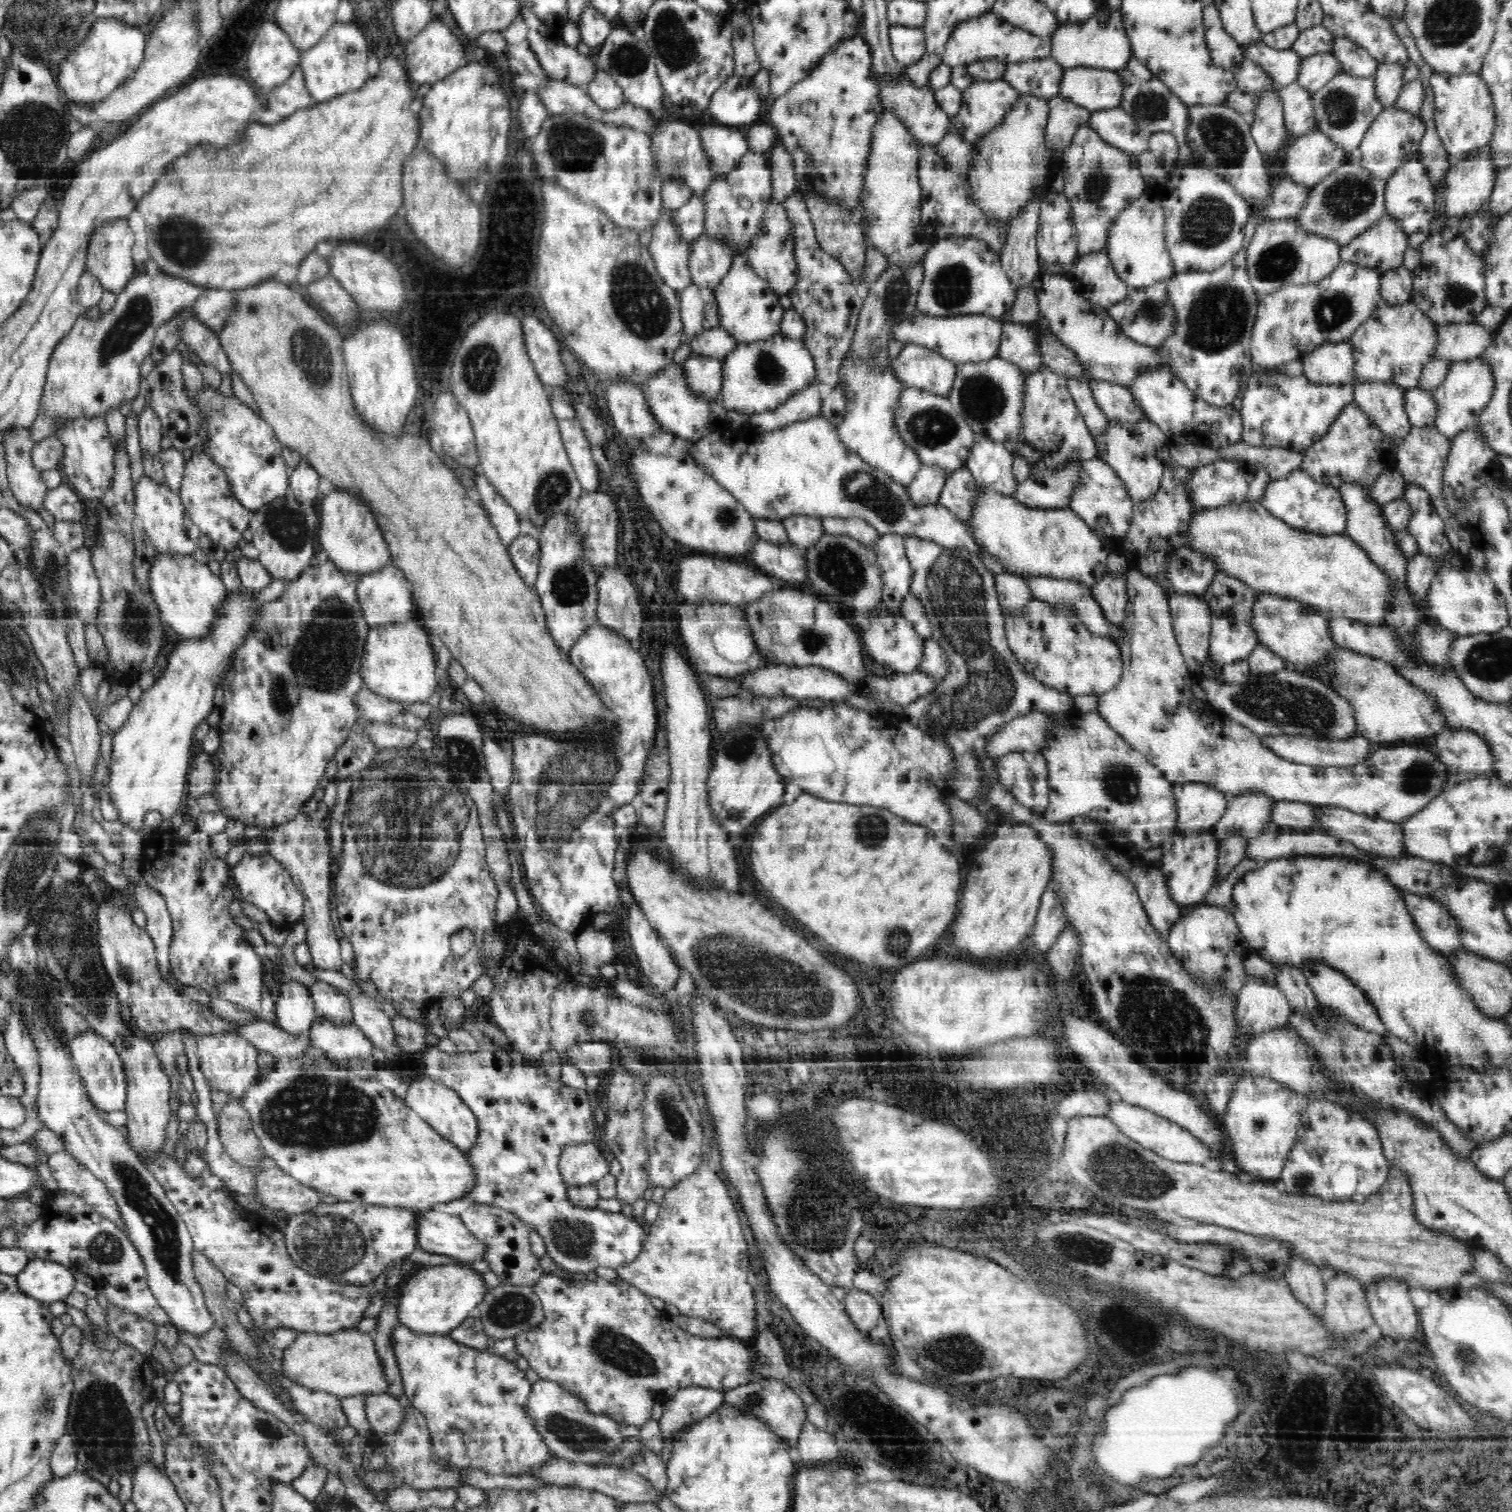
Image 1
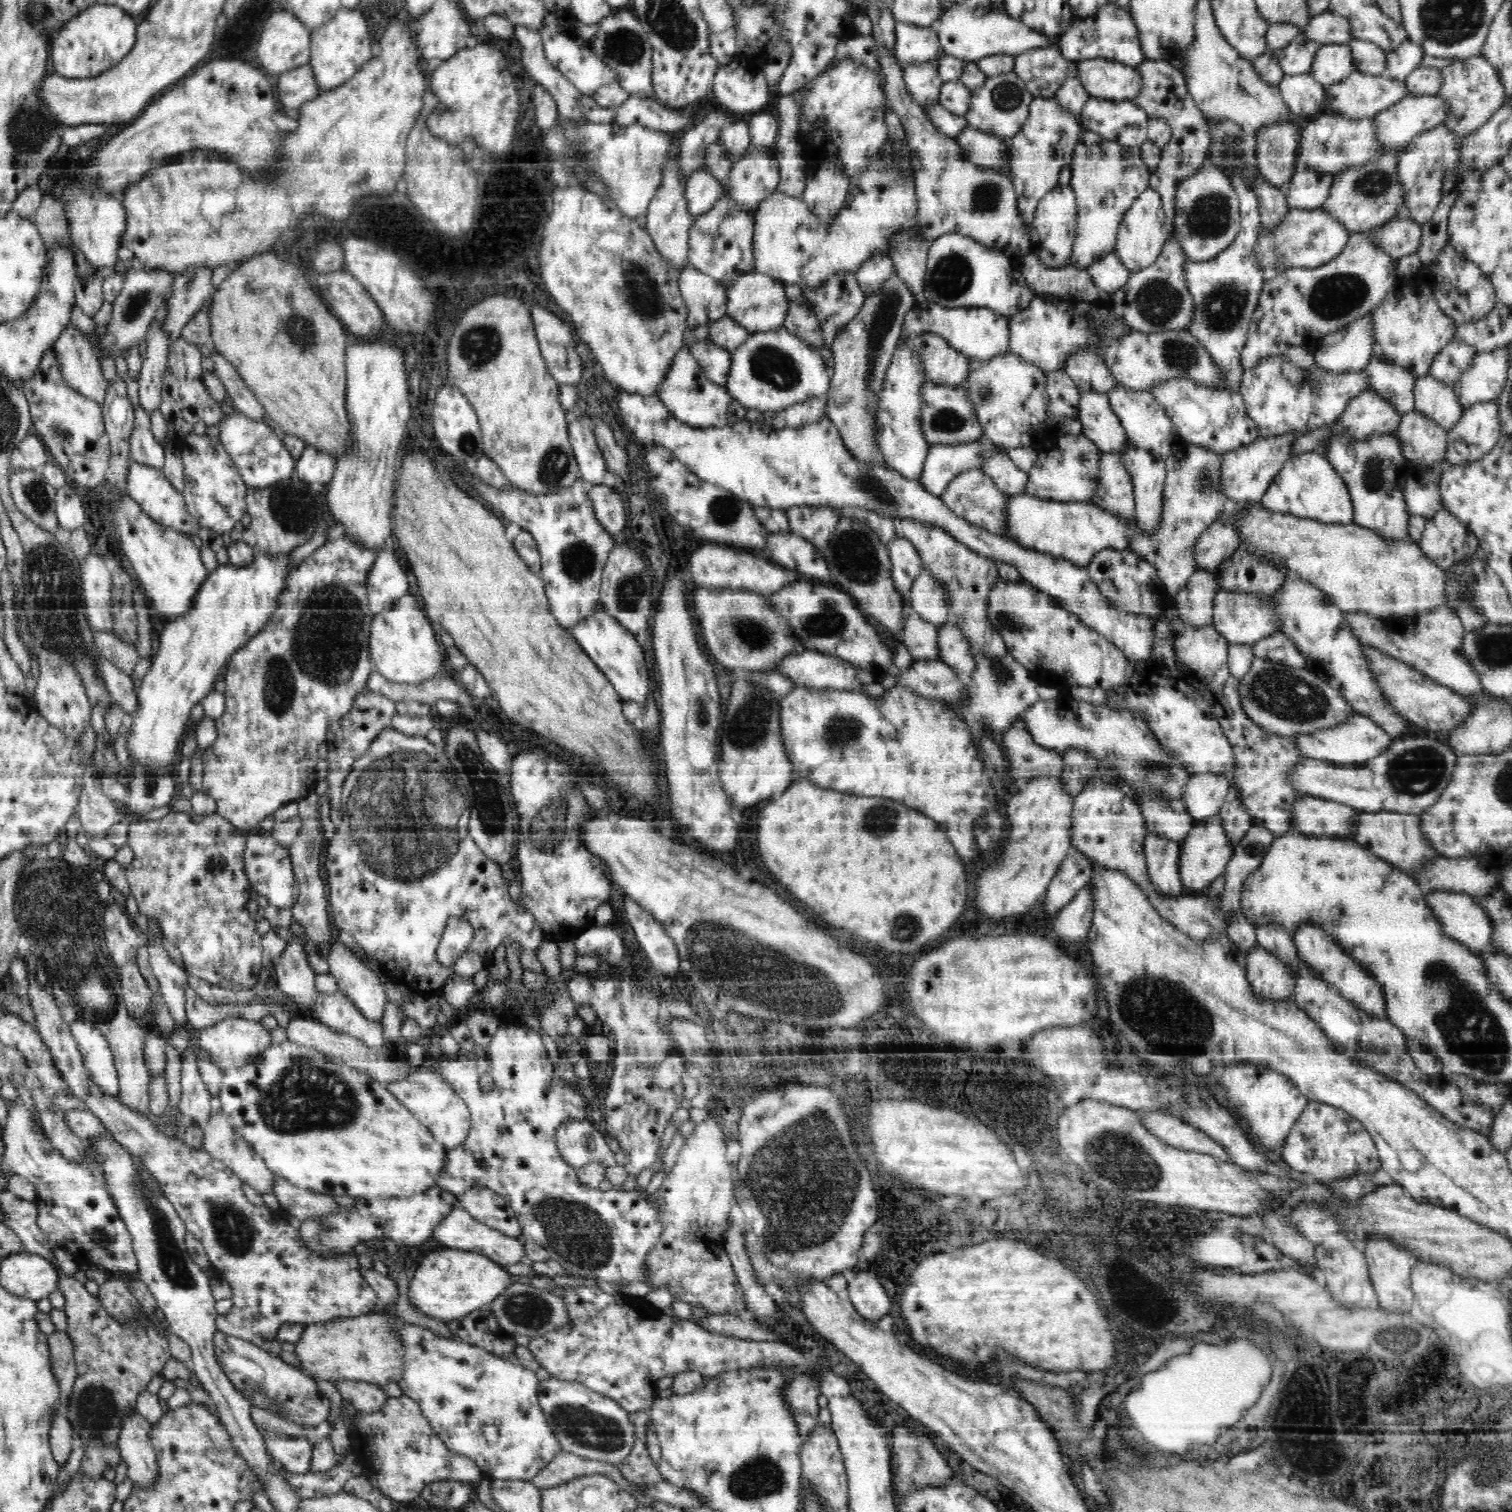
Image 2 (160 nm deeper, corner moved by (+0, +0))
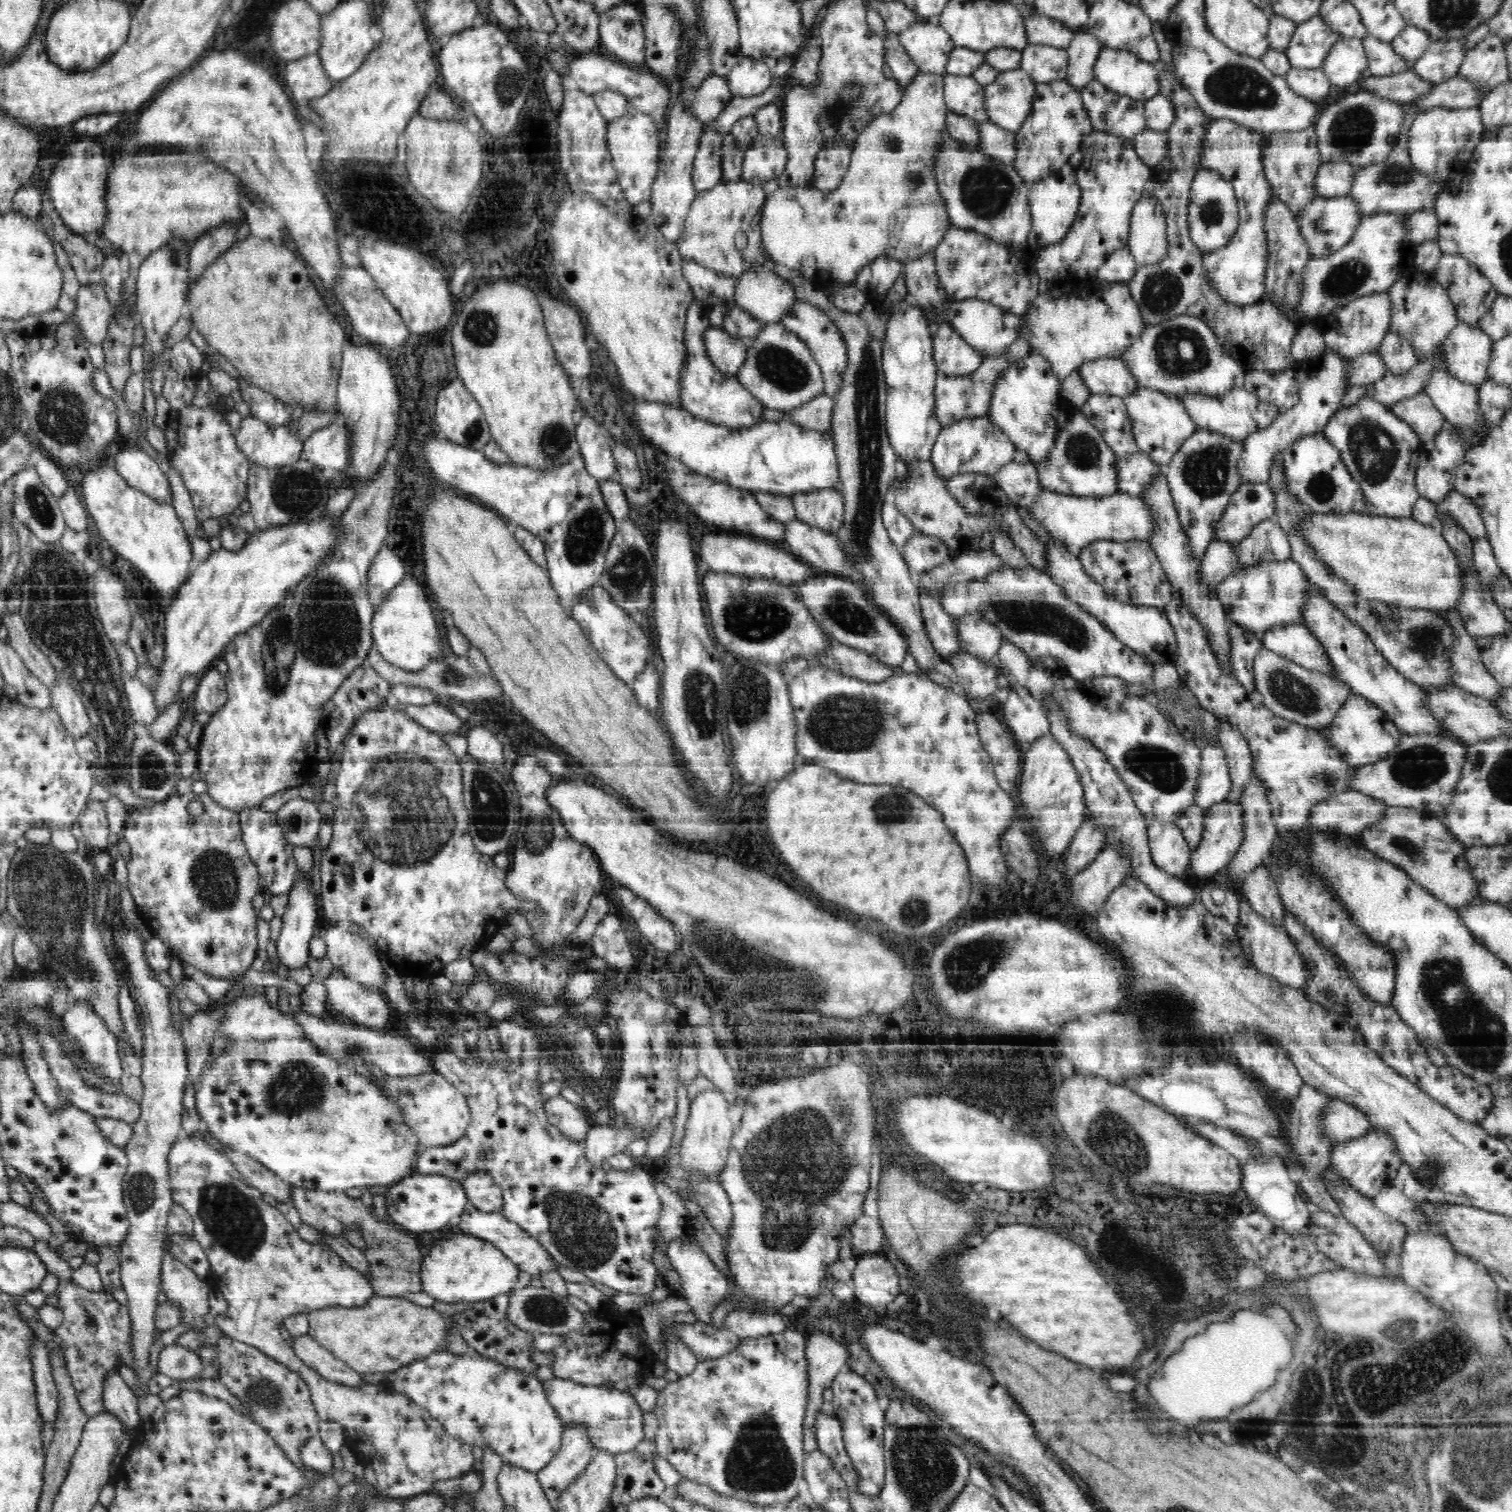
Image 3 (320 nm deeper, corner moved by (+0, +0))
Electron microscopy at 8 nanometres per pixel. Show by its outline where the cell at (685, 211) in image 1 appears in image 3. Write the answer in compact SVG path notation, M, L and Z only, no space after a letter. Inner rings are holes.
M708 128L699 142L692 170L692 184L695 192L712 190L722 180L722 155L719 148L724 135Z

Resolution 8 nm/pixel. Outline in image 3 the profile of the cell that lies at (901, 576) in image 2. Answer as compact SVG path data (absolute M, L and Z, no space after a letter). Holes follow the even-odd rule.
M915 535L904 546L904 561L908 564L909 570L916 577L919 574L945 564L950 560L948 551L936 538L926 535Z

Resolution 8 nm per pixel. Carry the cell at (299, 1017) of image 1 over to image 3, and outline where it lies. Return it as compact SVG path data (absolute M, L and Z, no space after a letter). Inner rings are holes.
M298 873L295 878L295 883L292 888L287 892L288 904L285 908L284 914L281 917L282 925L280 928L280 935L274 949L279 956L283 966L285 968L292 969L307 965L310 951L309 942L314 936L314 930L316 926L316 918L318 918L318 906L316 906L316 897L310 891L310 879L304 879L302 873Z

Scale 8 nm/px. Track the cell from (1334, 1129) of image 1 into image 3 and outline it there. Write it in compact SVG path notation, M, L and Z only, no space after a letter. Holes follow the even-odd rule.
M1338 1099L1331 1100L1322 1117L1324 1117L1322 1123L1330 1139L1332 1150L1338 1143L1343 1143L1348 1139L1357 1139L1372 1129L1370 1119L1366 1118L1362 1111Z

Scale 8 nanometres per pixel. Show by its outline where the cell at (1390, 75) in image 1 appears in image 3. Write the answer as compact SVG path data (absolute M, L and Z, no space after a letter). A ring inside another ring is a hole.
M1406 26L1394 40L1391 40L1391 43L1394 51L1404 57L1411 67L1428 50L1432 40L1426 31L1418 30L1418 27Z

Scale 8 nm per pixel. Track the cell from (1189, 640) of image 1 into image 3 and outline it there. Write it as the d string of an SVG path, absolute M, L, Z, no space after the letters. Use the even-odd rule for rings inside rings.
M1214 539L1210 542L1204 557L1201 560L1202 581L1210 587L1216 588L1224 578L1239 569L1237 546L1228 547Z

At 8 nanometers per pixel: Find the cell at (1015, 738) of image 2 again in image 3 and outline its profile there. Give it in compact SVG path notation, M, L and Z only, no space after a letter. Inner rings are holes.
M1016 688L1003 699L1002 705L1004 723L1022 752L1030 748L1033 740L1049 733L1047 711L1042 702L1030 695L1030 691Z

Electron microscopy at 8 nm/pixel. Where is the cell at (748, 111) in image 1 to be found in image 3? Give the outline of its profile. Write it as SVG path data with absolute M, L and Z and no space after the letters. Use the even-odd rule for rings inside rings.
M744 58L726 76L728 88L734 98L760 96L773 82L773 75L764 62Z

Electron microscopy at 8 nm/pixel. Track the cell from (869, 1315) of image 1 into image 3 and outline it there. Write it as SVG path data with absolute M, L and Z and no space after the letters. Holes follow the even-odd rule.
M880 1254L860 1256L851 1263L855 1298L868 1306L890 1304L900 1292L900 1276L896 1274L896 1268Z

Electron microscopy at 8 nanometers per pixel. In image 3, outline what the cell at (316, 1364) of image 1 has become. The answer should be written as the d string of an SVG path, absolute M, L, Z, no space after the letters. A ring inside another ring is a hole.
M376 1296L366 1307L314 1310L308 1318L310 1338L360 1375L397 1371L413 1360L445 1349L448 1332L455 1332L451 1317L398 1297Z

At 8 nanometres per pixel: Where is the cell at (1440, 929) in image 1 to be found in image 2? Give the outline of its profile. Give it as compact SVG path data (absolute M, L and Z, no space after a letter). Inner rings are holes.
M1425 891L1423 902L1434 914L1438 922L1439 930L1442 930L1445 938L1458 942L1466 950L1472 951L1474 955L1482 953L1494 953L1494 939L1491 938L1491 922L1483 910L1476 903L1476 898L1466 893L1454 891Z

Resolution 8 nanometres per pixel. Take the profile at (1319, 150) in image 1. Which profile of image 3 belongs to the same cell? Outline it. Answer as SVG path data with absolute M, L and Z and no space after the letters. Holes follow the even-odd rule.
M1358 92L1356 95L1346 94L1338 102L1330 104L1328 108L1321 111L1319 118L1313 126L1316 135L1315 148L1318 150L1319 158L1322 159L1322 164L1348 162L1356 168L1362 168L1369 164L1386 160L1386 157L1390 156L1396 143L1398 143L1404 117L1402 110L1405 106L1406 104L1379 101L1374 99L1372 95L1362 92Z

